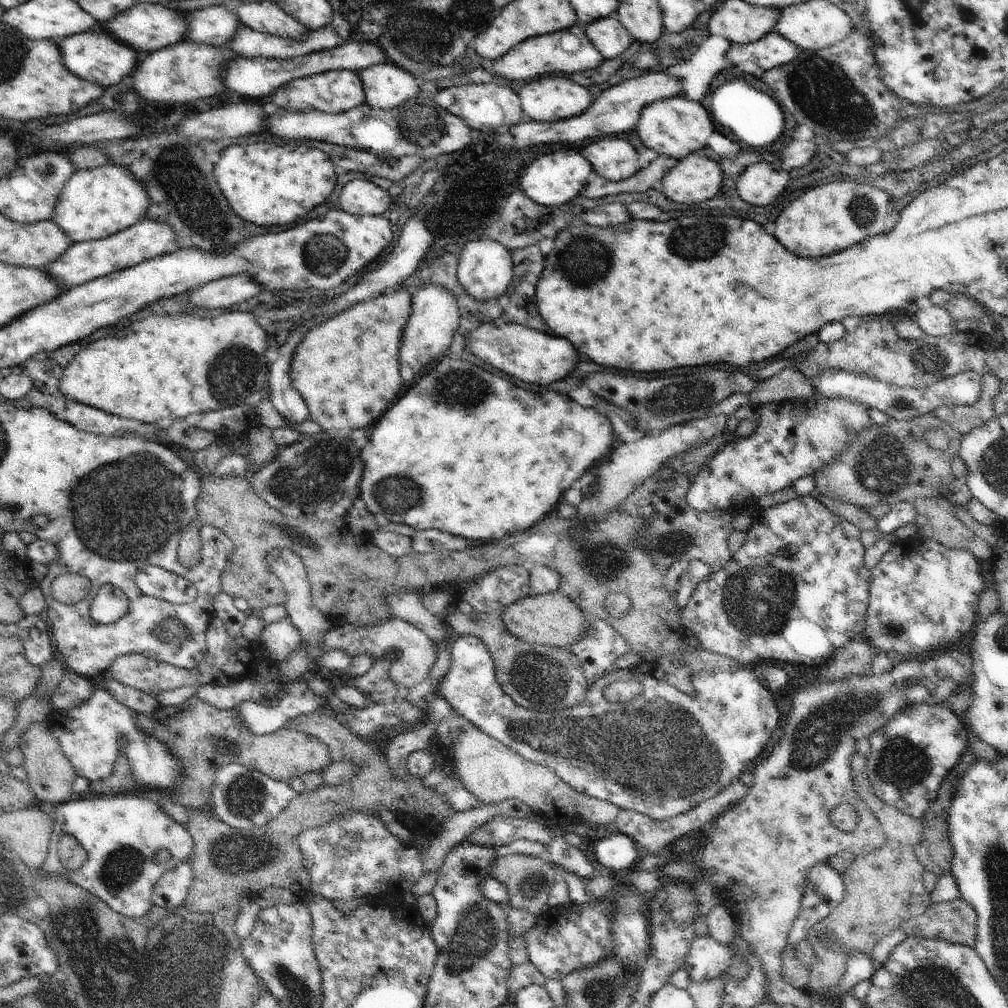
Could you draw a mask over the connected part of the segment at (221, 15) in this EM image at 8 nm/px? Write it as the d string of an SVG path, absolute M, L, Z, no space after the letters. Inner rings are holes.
M224 5L208 7L204 10L189 11L187 16L187 31L186 41L195 43L204 43L210 46L222 47L231 43L241 27L241 20L237 14L228 11Z

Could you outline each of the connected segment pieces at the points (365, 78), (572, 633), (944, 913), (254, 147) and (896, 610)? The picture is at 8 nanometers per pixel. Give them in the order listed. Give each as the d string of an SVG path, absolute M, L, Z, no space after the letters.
M386 62L364 69L363 71L358 72L358 74L364 87L365 102L375 109L389 111L399 107L408 99L420 94L420 80L416 79L414 75L407 70L400 68L392 62Z
M556 591L545 595L526 596L505 608L502 615L508 632L529 643L568 649L582 640L585 632L584 611L564 593Z
M962 897L949 903L931 903L918 916L905 920L900 928L908 937L938 939L973 947L977 935L977 916Z
M269 141L232 145L214 162L218 186L234 212L260 226L292 224L304 218L314 207L326 203L336 186L332 159L323 150L305 145L280 146Z
M920 534L912 535L907 539L901 540L896 543L890 552L887 552L882 560L871 570L870 584L869 584L869 607L867 608L867 619L865 620L865 632L863 633L865 639L874 645L878 652L900 652L904 654L906 658L920 660L932 657L936 652L943 651L944 648L952 646L954 642L958 642L966 632L970 632L970 629L974 628L976 622L978 622L979 616L977 612L979 609L979 600L981 594L985 589L985 580L981 574L982 563L973 554L970 554L967 550L951 549L947 546L941 545L938 541L931 538L924 538Z

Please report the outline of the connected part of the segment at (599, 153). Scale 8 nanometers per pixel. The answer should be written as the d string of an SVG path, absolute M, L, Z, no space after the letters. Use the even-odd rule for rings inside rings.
M617 136L602 137L584 146L581 155L593 166L593 175L612 182L626 180L640 169L637 150Z

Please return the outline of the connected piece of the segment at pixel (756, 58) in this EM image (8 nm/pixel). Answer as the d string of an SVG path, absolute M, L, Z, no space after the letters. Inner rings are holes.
M772 31L766 36L763 36L758 42L753 42L747 45L731 43L726 56L729 58L729 62L732 62L734 66L738 66L738 64L742 64L742 62L748 62L748 60L751 60L760 66L762 70L769 71L796 60L798 54L800 54L800 50L801 48L796 46L791 40L784 38L776 31Z

